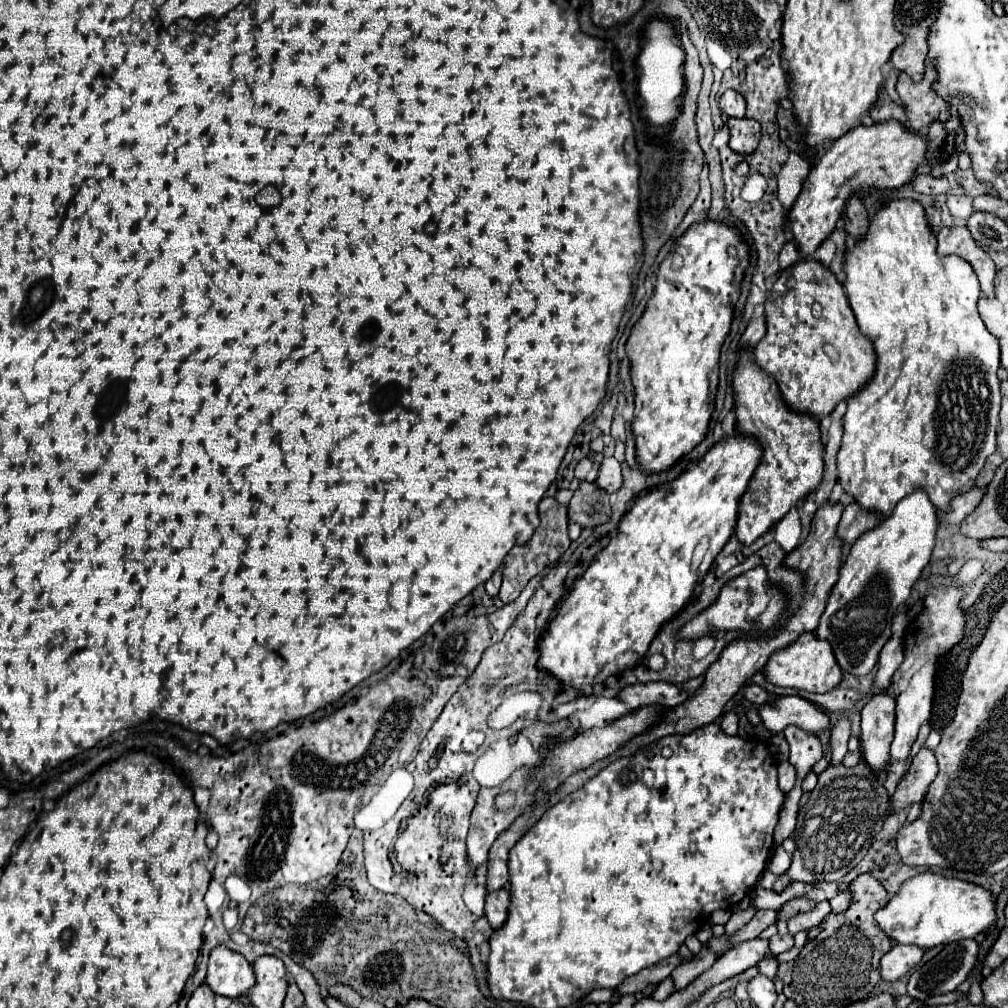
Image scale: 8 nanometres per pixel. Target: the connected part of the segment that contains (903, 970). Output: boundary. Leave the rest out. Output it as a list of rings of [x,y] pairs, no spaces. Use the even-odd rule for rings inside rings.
[[[894,945],[880,961],[882,965],[882,979],[896,981],[906,975],[924,955],[924,949],[918,945]]]

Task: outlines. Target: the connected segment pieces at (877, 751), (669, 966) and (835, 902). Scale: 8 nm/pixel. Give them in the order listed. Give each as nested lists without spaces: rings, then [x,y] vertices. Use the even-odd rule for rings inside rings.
[[[876,693],[868,699],[862,713],[862,733],[860,733],[860,749],[864,761],[872,767],[872,771],[884,771],[890,761],[890,743],[894,737],[894,697],[886,697],[884,693]]]
[[[672,955],[656,965],[650,965],[648,969],[642,969],[640,973],[628,977],[626,981],[620,983],[618,987],[618,995],[626,995],[626,993],[636,993],[636,991],[642,991],[646,987],[652,987],[652,985],[658,985],[660,981],[664,981],[666,977],[670,977],[672,969],[676,969],[678,965],[682,965],[684,961],[680,959],[680,955]]]
[[[850,889],[840,891],[836,897],[830,899],[832,913],[842,913],[842,911],[846,911],[846,909],[850,907],[850,903],[852,903],[852,893],[850,893]]]

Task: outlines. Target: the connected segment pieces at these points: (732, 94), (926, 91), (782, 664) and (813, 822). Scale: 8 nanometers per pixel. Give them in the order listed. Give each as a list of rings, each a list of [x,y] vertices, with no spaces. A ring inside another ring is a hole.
[[[728,89],[728,91],[724,91],[722,97],[720,97],[720,109],[722,109],[724,113],[728,113],[730,117],[742,119],[744,113],[746,113],[746,101],[744,101],[744,97],[742,97],[738,91]]]
[[[926,65],[922,83],[914,83],[906,73],[898,75],[896,91],[908,111],[910,129],[924,131],[934,119],[946,121],[950,117],[950,103],[934,91],[936,79],[938,73],[934,65]]]
[[[804,633],[792,645],[774,653],[768,659],[768,663],[764,665],[764,675],[770,683],[780,685],[780,687],[794,687],[794,689],[804,689],[804,691],[812,691],[812,693],[826,693],[840,683],[842,669],[836,661],[836,655],[832,653],[832,645],[828,645],[828,641],[822,641],[814,633]]]
[[[866,763],[846,769],[844,765],[828,767],[820,773],[816,789],[810,793],[808,803],[798,813],[794,831],[796,851],[786,877],[778,879],[774,891],[782,891],[792,881],[822,883],[838,881],[864,859],[872,841],[882,831],[888,817],[890,795],[880,783],[878,775]]]

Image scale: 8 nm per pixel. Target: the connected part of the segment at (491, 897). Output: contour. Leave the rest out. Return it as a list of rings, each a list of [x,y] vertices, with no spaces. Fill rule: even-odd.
[[[506,887],[486,895],[486,919],[492,929],[500,929],[504,925],[504,921],[508,919],[506,917],[508,909],[510,909],[510,891]]]

